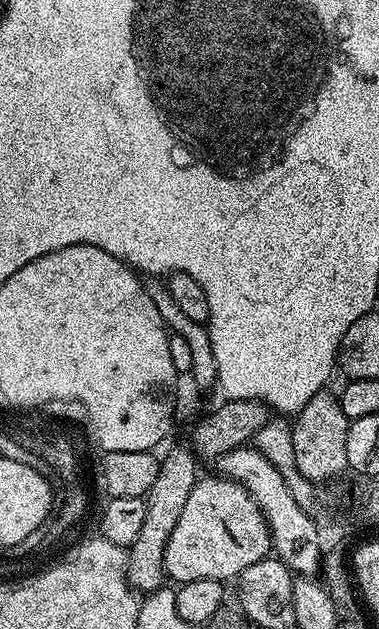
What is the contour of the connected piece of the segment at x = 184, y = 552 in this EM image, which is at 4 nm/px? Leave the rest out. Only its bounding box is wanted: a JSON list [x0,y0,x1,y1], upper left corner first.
[164,478,273,584]

